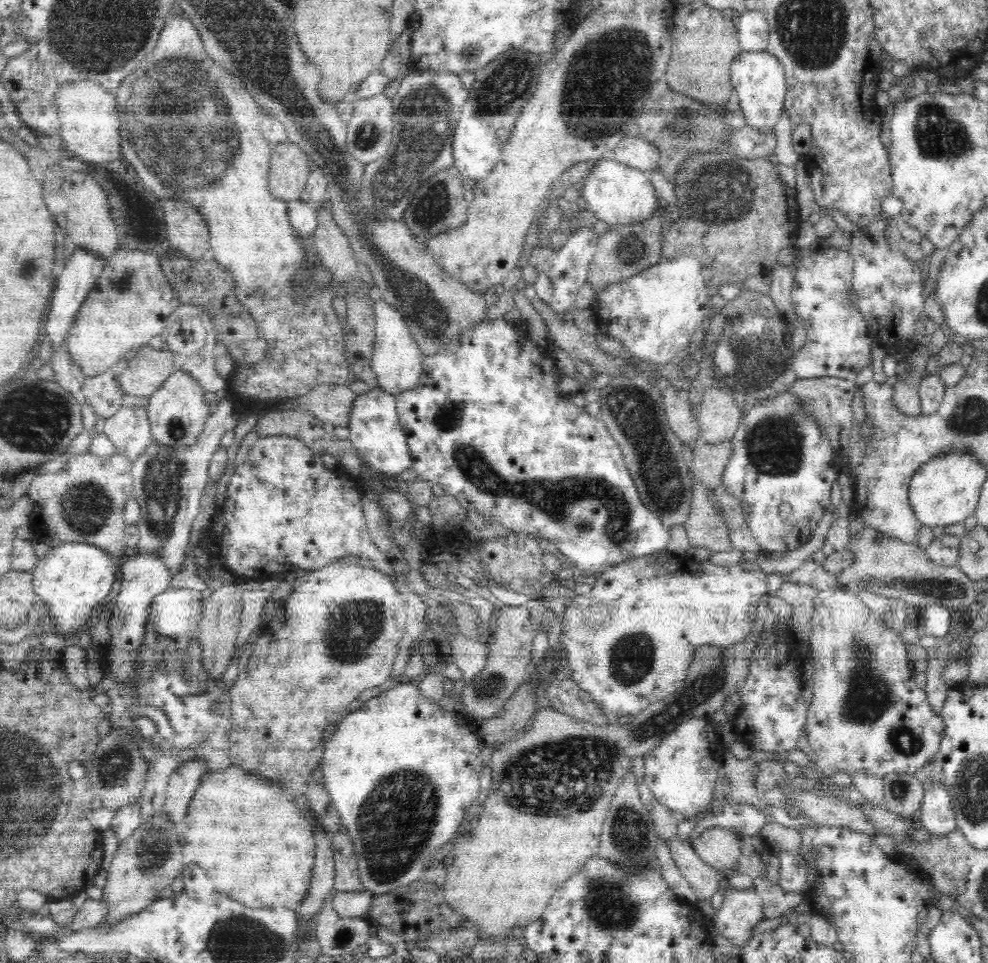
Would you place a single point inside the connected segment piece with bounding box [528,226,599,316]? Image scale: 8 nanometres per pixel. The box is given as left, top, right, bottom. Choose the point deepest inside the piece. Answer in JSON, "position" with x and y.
{"position":[567,267]}

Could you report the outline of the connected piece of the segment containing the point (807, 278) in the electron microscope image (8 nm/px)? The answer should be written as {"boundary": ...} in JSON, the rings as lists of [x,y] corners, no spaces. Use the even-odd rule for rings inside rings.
{"boundary":[[[822,244],[817,251],[800,259],[793,269],[791,302],[807,331],[806,343],[792,356],[791,366],[797,379],[835,377],[855,381],[858,374],[871,365],[873,340],[848,293],[853,288],[852,255]]]}

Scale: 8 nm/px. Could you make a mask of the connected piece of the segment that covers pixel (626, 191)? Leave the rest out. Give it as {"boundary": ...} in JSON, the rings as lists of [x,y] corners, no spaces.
{"boundary":[[[611,156],[596,162],[588,176],[584,178],[580,193],[585,209],[614,227],[643,221],[663,205],[649,180],[648,172],[619,163]]]}

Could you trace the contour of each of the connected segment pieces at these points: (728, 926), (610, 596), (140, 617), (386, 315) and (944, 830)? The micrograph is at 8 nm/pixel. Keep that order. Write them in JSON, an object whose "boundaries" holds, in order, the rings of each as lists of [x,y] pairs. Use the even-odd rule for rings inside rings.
{"boundaries":[[[[729,885],[726,890],[723,896],[723,905],[712,917],[714,927],[716,927],[718,935],[731,941],[734,947],[744,946],[746,942],[753,938],[752,930],[756,928],[760,921],[764,920],[762,897],[753,888],[736,891],[736,889],[732,889]]],[[[664,548],[658,556],[650,556],[648,554],[648,556],[642,556],[638,560],[612,565],[600,571],[596,574],[597,581],[593,585],[593,589],[587,594],[578,595],[578,598],[574,600],[574,604],[566,608],[566,614],[564,614],[566,618],[562,620],[561,626],[560,646],[566,649],[567,652],[565,662],[567,662],[571,672],[568,678],[572,679],[584,692],[588,693],[590,698],[601,706],[604,713],[613,712],[617,715],[636,715],[647,706],[650,706],[650,704],[660,702],[666,696],[674,694],[678,686],[685,681],[684,678],[686,678],[688,666],[692,662],[694,650],[698,646],[704,646],[704,644],[730,646],[730,644],[742,642],[752,632],[759,599],[769,594],[768,586],[766,585],[767,573],[762,572],[760,569],[746,571],[746,569],[733,565],[714,565],[709,560],[696,562],[692,558],[691,552],[680,555],[672,553],[672,556],[668,552],[669,550]]],[[[136,553],[121,565],[122,582],[120,594],[116,596],[114,606],[111,610],[110,654],[107,656],[107,674],[116,679],[118,683],[131,681],[135,676],[133,664],[137,657],[136,649],[141,645],[145,635],[146,621],[148,618],[148,607],[158,594],[165,592],[170,586],[170,580],[175,575],[166,567],[166,563],[160,559],[158,554]]],[[[379,296],[373,305],[375,319],[375,342],[372,352],[372,369],[377,377],[378,387],[396,396],[418,385],[422,377],[424,354],[414,341],[404,316]]],[[[942,782],[931,783],[924,794],[914,822],[923,827],[933,838],[944,837],[958,830],[955,822],[956,814],[947,787]]]]}

